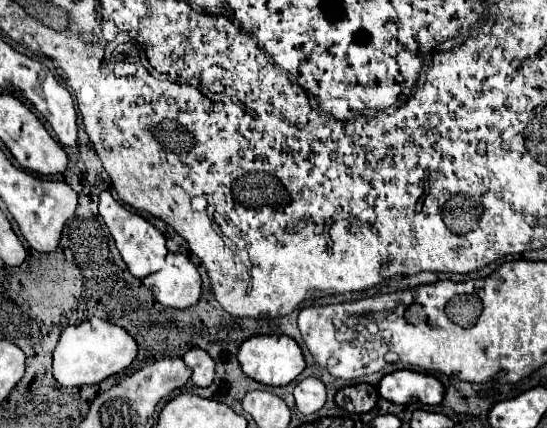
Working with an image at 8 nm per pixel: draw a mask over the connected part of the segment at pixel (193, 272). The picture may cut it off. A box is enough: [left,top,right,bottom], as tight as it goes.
[143,253,201,309]

